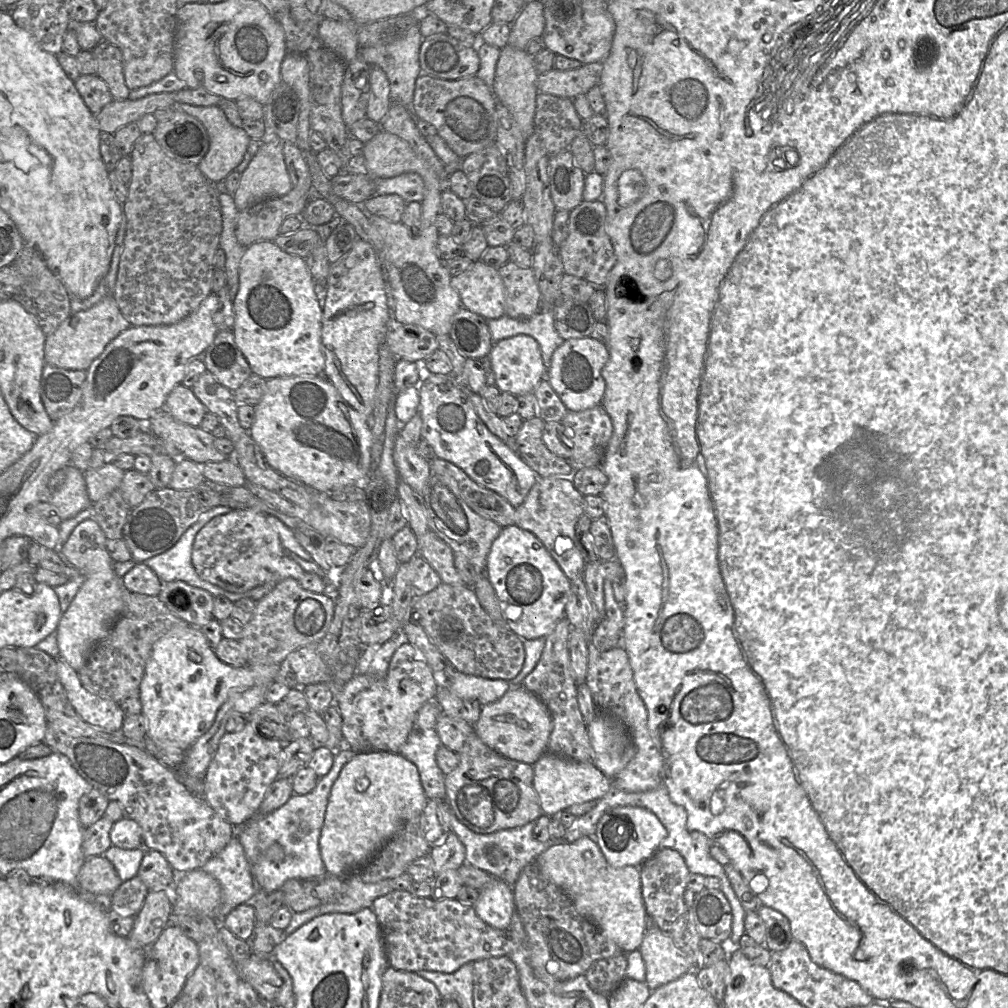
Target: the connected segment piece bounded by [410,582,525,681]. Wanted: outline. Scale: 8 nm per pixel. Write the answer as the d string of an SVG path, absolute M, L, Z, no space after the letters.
M440 583L434 590L415 598L410 621L419 624L425 630L431 641L457 671L489 679L510 681L523 667L525 660L524 640L509 628L506 620L495 621L487 614L473 587Z

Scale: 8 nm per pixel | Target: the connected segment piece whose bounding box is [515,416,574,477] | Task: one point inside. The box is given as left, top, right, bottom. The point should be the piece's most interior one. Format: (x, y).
(529, 445)

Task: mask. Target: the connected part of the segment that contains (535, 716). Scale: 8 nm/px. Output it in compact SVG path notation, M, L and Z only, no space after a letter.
M517 684L510 685L499 700L482 705L474 729L483 743L502 756L533 765L546 752L553 719L549 709L537 695Z

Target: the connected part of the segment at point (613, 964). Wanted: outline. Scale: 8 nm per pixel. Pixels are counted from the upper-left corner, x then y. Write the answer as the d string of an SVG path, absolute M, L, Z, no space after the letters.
M625 952L592 963L585 973L591 989L609 997L626 978L627 964Z

